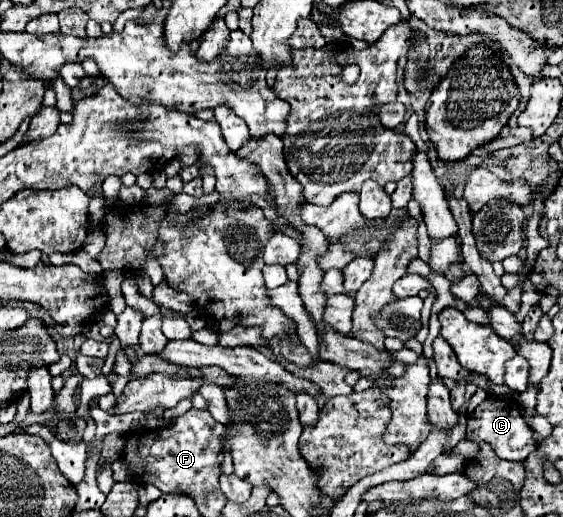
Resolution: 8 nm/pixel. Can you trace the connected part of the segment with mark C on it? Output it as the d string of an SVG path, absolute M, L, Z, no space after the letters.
M488 398L472 414L468 414L466 438L472 440L472 442L476 442L476 444L480 444L480 442L490 444L498 458L512 460L512 462L524 462L526 456L530 452L534 452L534 448L538 446L536 440L534 440L532 430L524 422L524 416L522 416L520 408L516 404L512 404L512 402L494 400L494 398Z

